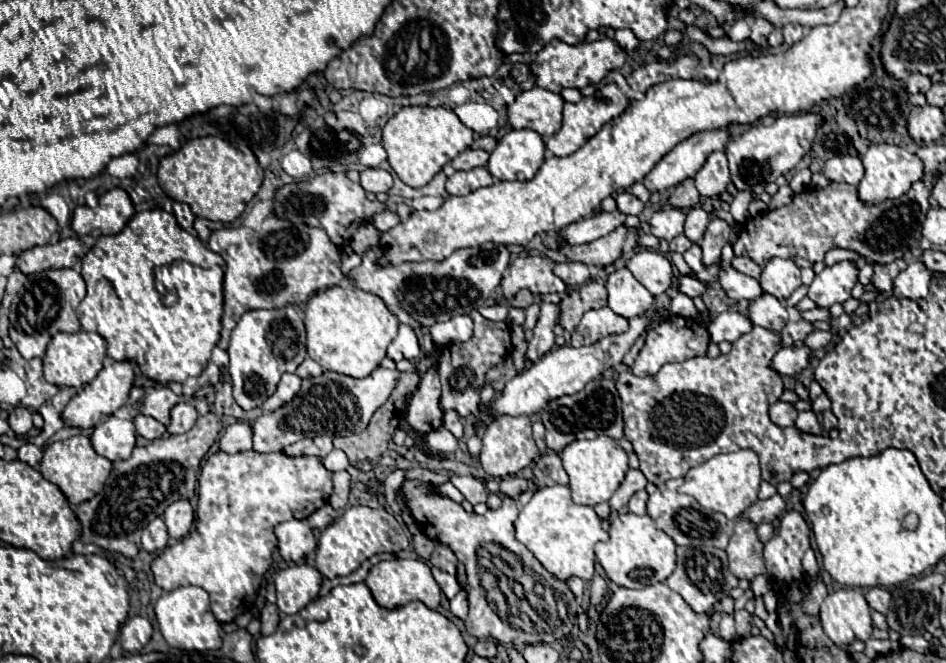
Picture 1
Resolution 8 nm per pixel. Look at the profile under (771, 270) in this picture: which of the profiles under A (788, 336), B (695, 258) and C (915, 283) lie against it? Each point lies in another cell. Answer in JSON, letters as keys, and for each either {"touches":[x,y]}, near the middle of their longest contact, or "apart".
{"A":"apart","B":"apart","C":"apart"}

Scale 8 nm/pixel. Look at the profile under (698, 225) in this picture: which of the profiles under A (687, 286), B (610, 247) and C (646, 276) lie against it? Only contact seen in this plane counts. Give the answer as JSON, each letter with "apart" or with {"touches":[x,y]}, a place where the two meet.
{"A":"apart","B":"apart","C":"apart"}

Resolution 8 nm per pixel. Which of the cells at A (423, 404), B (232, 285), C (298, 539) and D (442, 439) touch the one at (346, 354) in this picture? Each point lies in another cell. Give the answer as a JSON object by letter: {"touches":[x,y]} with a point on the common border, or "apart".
{"A":"apart","B":{"touches":[320,290]},"C":"apart","D":"apart"}

